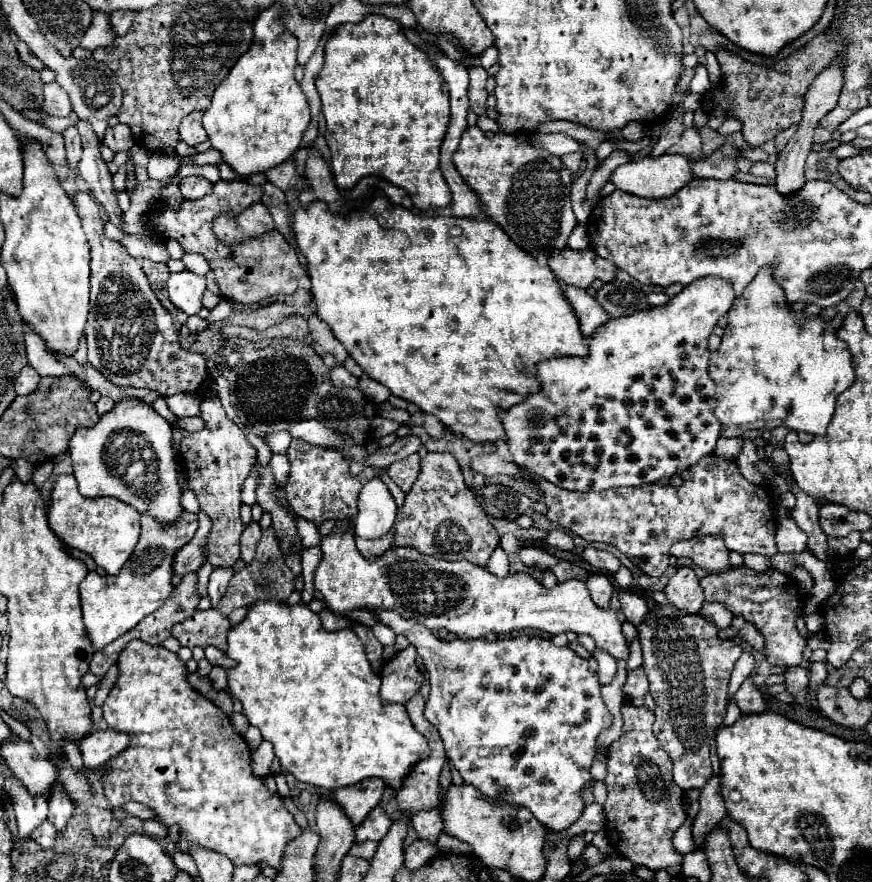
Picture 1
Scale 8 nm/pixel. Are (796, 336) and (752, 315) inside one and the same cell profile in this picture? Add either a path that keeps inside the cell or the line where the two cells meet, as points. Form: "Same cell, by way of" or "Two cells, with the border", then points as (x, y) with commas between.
Same cell, by way of (771, 332)

